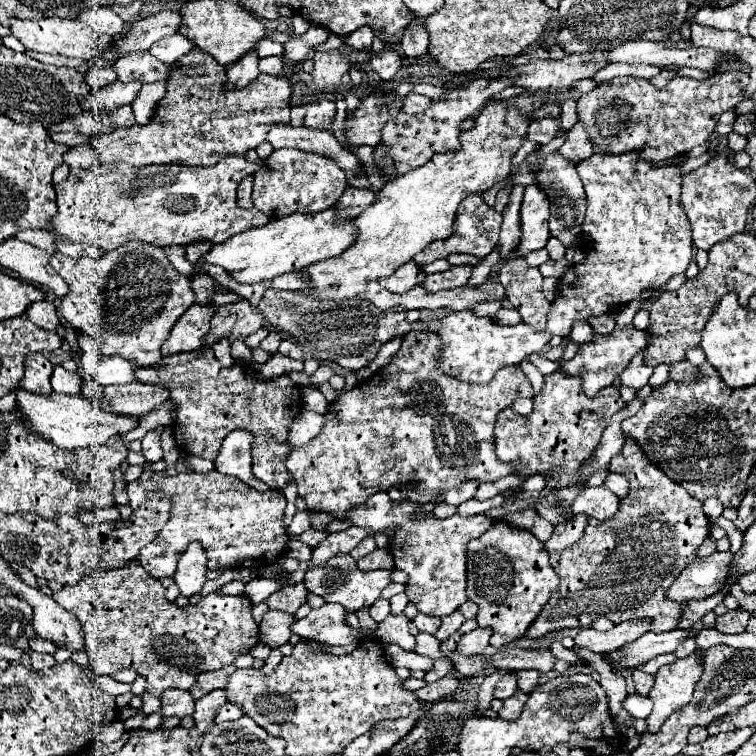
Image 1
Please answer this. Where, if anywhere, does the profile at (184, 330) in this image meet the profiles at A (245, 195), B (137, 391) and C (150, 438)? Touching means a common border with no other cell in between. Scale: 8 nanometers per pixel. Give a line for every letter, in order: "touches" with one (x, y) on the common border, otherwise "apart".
A: apart
B: apart
C: apart

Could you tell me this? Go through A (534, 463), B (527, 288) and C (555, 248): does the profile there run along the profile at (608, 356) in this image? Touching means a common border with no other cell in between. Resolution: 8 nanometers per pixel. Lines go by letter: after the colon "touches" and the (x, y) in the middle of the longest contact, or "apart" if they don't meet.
A: touches (580, 384)
B: apart
C: apart

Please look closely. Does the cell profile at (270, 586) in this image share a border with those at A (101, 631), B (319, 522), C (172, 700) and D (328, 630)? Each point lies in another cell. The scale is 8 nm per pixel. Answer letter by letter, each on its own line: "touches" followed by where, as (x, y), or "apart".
A: touches (248, 599)
B: apart
C: apart
D: apart

